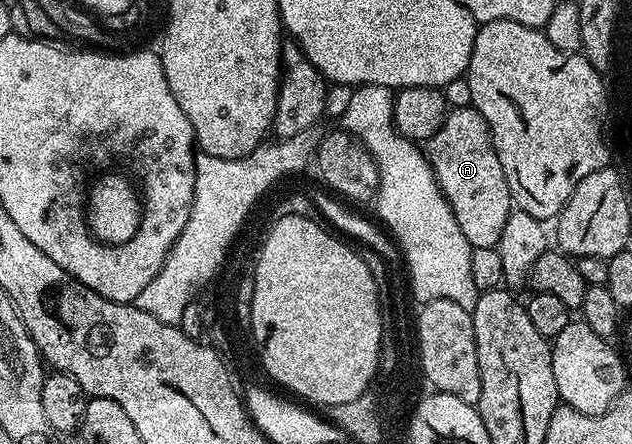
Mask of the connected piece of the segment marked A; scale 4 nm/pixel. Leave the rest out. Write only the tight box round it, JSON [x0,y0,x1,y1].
[427,107,515,249]

